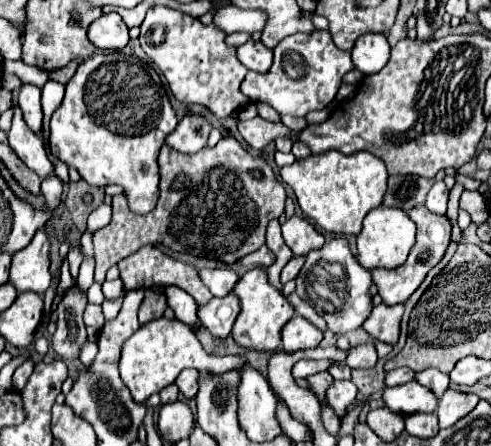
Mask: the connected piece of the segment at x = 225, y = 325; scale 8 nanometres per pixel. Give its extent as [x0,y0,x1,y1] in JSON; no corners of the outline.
[198,293,240,341]

